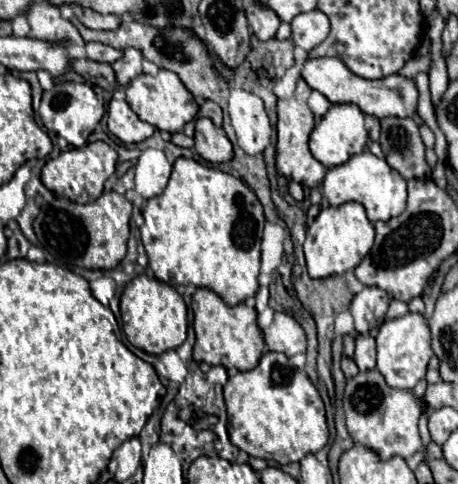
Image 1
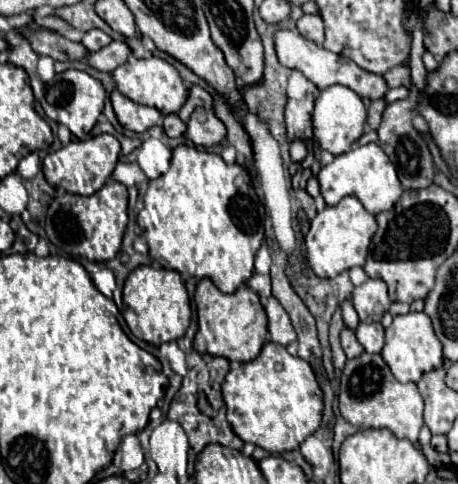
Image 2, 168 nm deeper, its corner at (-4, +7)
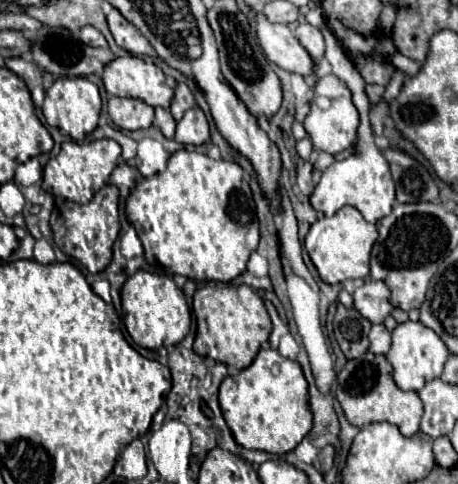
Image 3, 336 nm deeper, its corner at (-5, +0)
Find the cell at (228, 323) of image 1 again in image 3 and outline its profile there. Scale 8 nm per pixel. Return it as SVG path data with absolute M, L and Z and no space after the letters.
M213 283L203 289L197 289L193 297L193 313L197 317L197 337L193 349L199 355L203 351L205 355L211 355L215 361L235 369L249 367L261 343L267 341L271 333L269 313L257 291L253 291L247 285L235 287L235 285Z

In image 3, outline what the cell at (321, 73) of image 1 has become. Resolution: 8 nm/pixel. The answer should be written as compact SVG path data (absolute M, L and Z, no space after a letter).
M263 13L257 17L257 37L269 61L279 65L285 71L299 73L303 77L315 73L315 61L295 39L293 31L287 25L269 23Z

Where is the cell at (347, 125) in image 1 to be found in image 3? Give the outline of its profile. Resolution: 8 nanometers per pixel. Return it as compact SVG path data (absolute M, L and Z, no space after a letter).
M325 75L315 83L315 97L311 101L311 111L303 125L317 151L337 155L357 141L359 113L351 101L351 91L341 79L337 79L335 75Z

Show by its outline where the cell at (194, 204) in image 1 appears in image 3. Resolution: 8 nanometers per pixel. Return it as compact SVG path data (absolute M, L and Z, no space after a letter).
M181 149L169 157L163 173L157 173L151 179L141 179L127 199L127 217L143 243L147 263L165 269L165 273L183 275L193 281L229 283L245 273L249 255L259 245L259 221L251 189L241 177L243 169L237 163L223 159L215 161L209 155Z

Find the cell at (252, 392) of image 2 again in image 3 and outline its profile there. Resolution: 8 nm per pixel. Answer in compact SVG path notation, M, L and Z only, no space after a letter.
M261 349L247 369L227 375L219 387L219 405L235 441L245 449L283 455L293 451L313 427L309 385L303 369L275 349Z

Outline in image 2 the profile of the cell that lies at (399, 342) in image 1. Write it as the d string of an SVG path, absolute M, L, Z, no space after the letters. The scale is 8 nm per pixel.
M424 312L394 316L394 322L386 328L386 346L382 350L382 358L398 382L418 382L426 372L438 368L442 364L442 344L434 334L430 318Z

